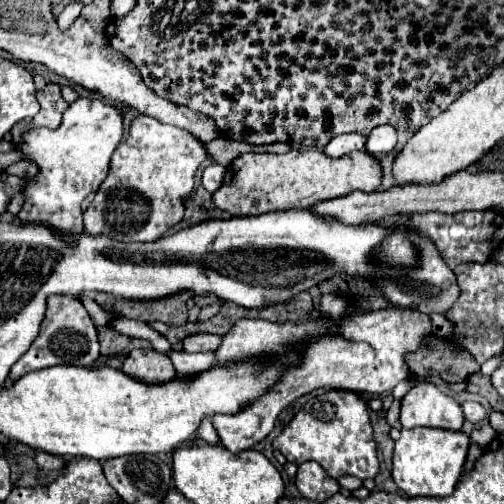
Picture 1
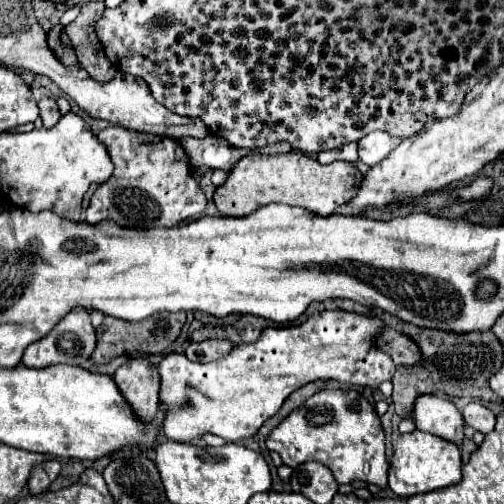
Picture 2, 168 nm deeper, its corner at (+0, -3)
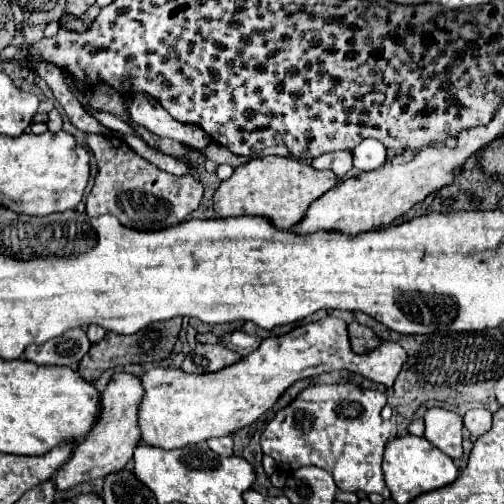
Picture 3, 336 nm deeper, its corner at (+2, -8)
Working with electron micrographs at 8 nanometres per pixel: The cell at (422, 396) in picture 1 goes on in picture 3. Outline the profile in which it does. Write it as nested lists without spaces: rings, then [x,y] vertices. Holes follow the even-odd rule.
[[[428,408],[424,414],[428,438],[436,448],[448,454],[452,460],[460,460],[462,456],[462,418],[452,410],[444,408]]]

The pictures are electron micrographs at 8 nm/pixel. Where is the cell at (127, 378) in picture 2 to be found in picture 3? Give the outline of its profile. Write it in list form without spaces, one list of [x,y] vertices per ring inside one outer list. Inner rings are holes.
[[[114,374],[106,390],[102,392],[102,412],[100,420],[94,424],[92,432],[86,440],[76,446],[72,458],[62,466],[56,474],[56,488],[68,490],[74,484],[104,478],[110,472],[122,470],[130,460],[134,448],[140,444],[140,426],[138,426],[138,408],[140,400],[144,398],[144,386],[140,386],[140,378],[134,374]]]

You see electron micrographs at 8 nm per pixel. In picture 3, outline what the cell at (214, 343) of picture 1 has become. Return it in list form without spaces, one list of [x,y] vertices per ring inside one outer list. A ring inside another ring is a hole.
[[[198,344],[182,362],[184,372],[216,372],[220,368],[226,368],[234,362],[238,362],[242,356],[234,350],[228,350],[224,346],[214,344]]]

